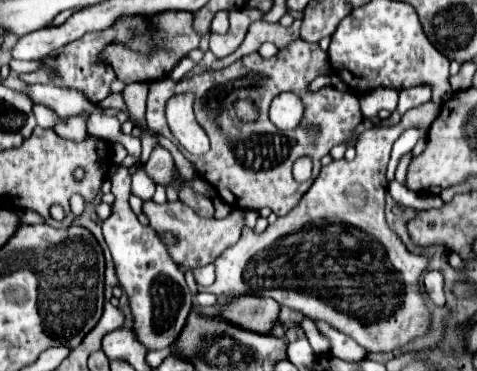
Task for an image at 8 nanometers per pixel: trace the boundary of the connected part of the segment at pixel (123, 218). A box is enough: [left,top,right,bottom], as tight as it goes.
[102,164,192,350]

